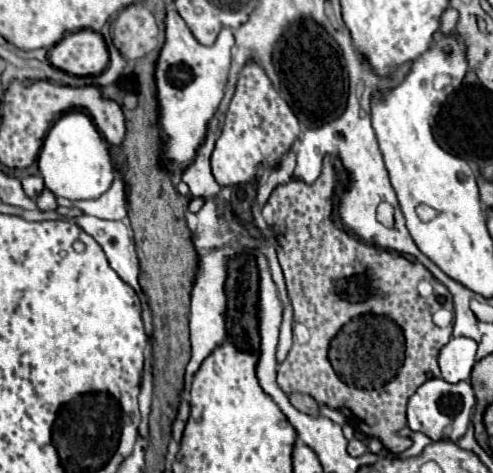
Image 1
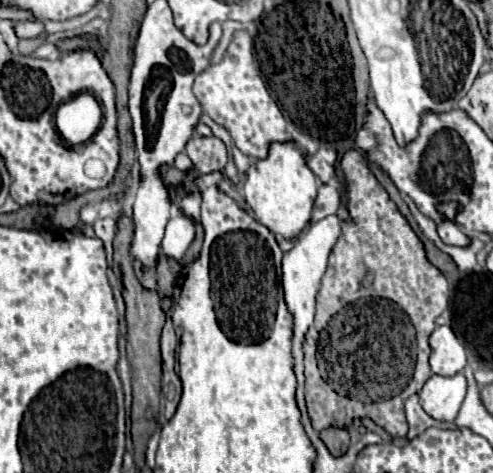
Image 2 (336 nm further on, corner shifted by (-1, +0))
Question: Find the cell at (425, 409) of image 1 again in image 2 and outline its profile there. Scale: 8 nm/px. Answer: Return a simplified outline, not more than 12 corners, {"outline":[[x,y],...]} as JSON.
{"outline":[[433,374],[419,390],[431,418],[453,422],[467,380]]}

